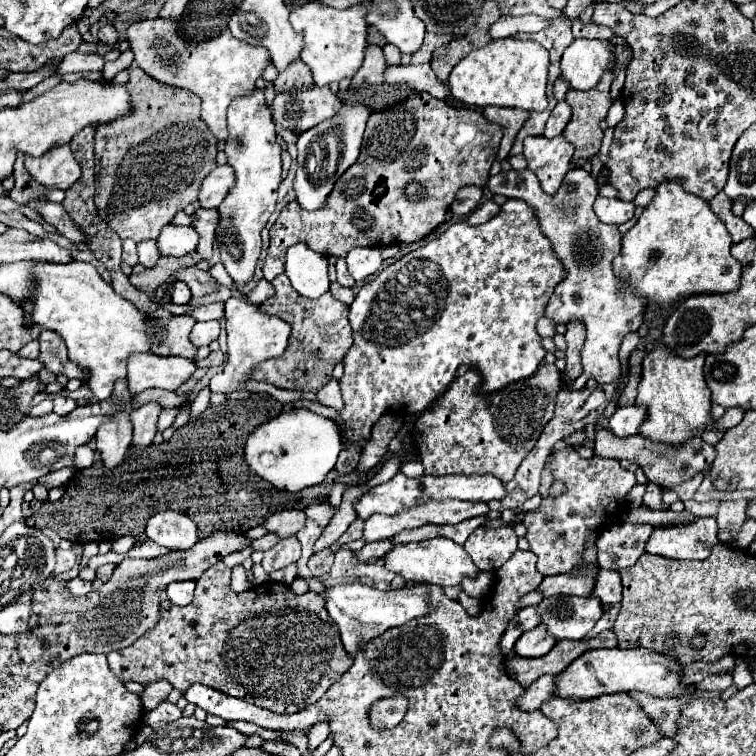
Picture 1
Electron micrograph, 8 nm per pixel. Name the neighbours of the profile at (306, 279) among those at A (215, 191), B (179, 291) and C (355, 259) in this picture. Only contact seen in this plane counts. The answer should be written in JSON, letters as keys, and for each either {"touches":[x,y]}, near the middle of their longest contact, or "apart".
{"A":"apart","B":"apart","C":"apart"}

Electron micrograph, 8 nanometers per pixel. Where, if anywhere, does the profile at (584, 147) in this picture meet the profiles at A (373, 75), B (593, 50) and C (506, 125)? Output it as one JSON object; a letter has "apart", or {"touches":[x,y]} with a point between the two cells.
{"A":"apart","B":{"touches":[595,85]},"C":"apart"}

